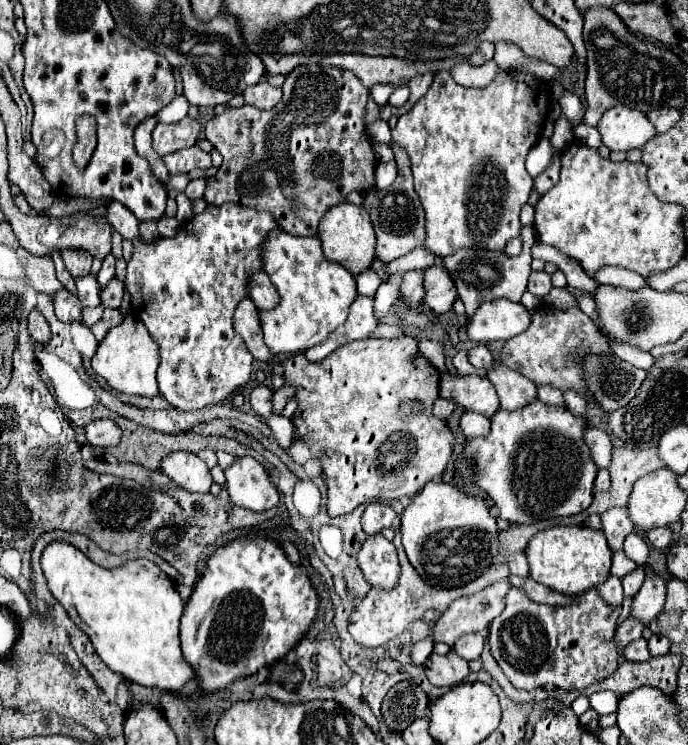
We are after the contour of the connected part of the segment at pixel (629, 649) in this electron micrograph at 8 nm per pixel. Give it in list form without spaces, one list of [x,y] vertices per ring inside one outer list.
[[[639,638],[639,640],[633,640],[625,646],[623,650],[623,656],[631,662],[645,662],[651,658],[649,650],[647,650],[647,640],[645,638]]]

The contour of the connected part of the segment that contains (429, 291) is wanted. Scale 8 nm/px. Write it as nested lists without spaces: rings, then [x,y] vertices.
[[[441,264],[427,268],[423,304],[429,306],[431,310],[435,310],[437,314],[445,314],[447,310],[453,308],[455,300],[457,300],[457,288],[455,288],[455,282],[451,280],[449,272]]]

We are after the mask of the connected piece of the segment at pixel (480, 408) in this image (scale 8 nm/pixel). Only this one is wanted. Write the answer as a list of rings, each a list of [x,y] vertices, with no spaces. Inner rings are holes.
[[[443,372],[441,374],[441,396],[457,402],[467,410],[475,410],[491,418],[499,408],[499,398],[495,386],[487,376],[461,376]]]

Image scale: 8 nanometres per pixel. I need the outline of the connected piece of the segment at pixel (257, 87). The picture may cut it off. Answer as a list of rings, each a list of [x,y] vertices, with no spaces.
[[[257,82],[245,90],[247,90],[243,92],[245,104],[251,104],[259,110],[271,110],[281,100],[281,88],[273,88],[267,82]]]

